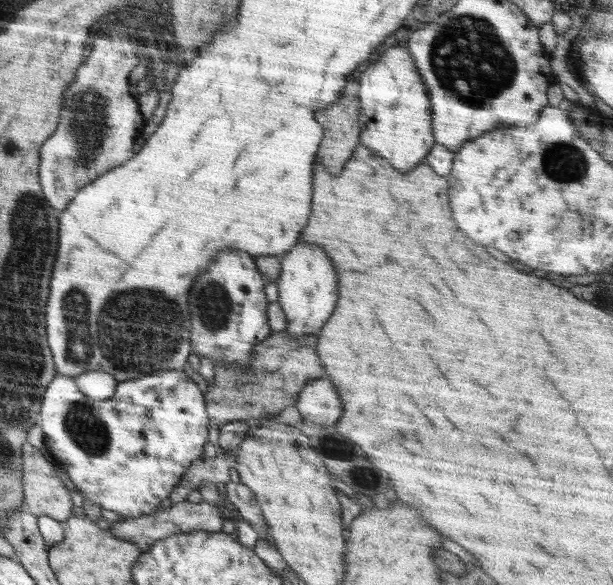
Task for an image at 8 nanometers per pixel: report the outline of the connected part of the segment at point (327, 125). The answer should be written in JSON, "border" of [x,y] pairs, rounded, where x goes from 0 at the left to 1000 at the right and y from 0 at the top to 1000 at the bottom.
{"border":[[[571,128],[568,135],[571,142],[564,145],[564,156],[561,162],[555,166],[555,173],[548,179],[542,179],[538,186],[529,186],[529,190],[515,190],[512,200],[515,207],[527,219],[527,236],[522,243],[522,258],[515,265],[515,272],[532,285],[535,296],[542,299],[551,299],[561,285],[561,279],[568,279],[568,272],[574,268],[581,248],[584,248],[587,229],[587,209],[589,198],[587,171],[584,171],[584,138],[581,128]]]}

